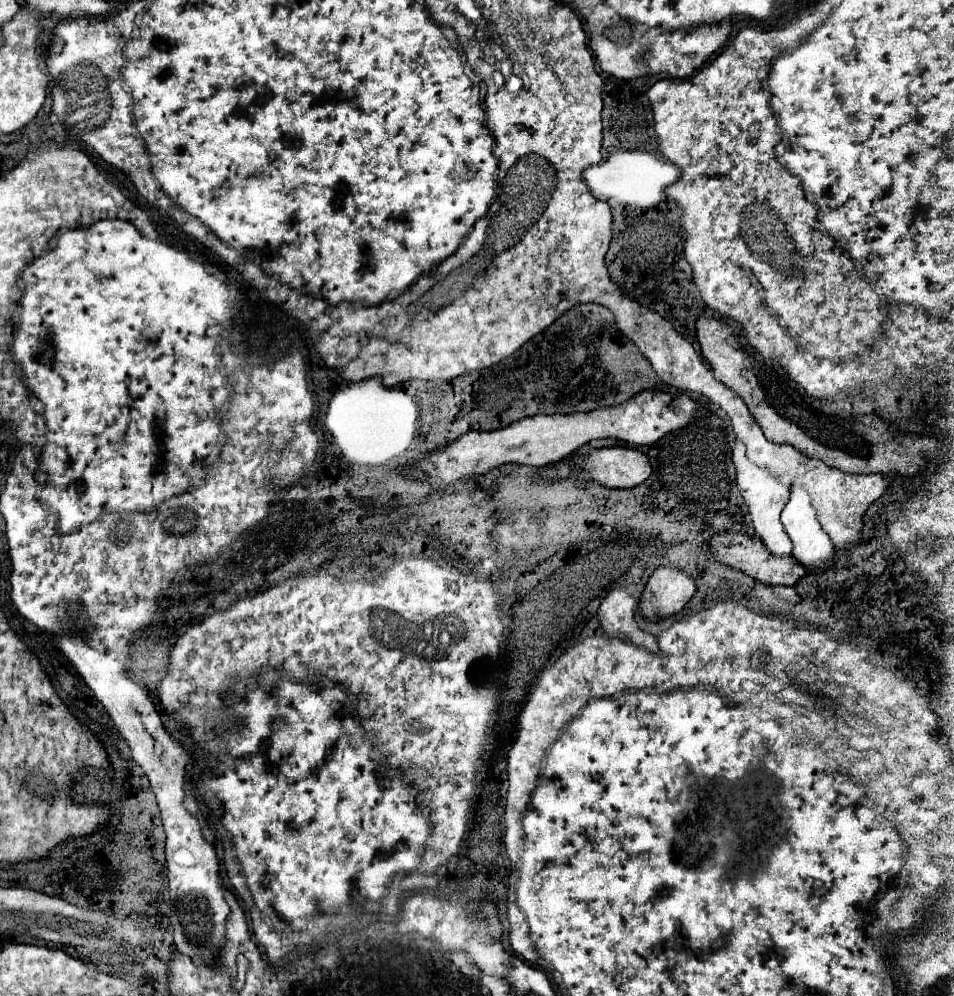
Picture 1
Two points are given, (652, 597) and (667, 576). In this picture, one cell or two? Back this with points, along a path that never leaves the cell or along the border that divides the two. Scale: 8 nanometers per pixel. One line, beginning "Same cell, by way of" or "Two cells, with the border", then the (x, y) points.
Same cell, by way of (654, 601), (669, 591)

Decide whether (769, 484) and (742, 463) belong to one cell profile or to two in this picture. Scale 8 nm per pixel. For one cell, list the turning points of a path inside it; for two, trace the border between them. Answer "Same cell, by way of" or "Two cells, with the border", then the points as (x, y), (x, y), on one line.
Same cell, by way of (757, 473)

